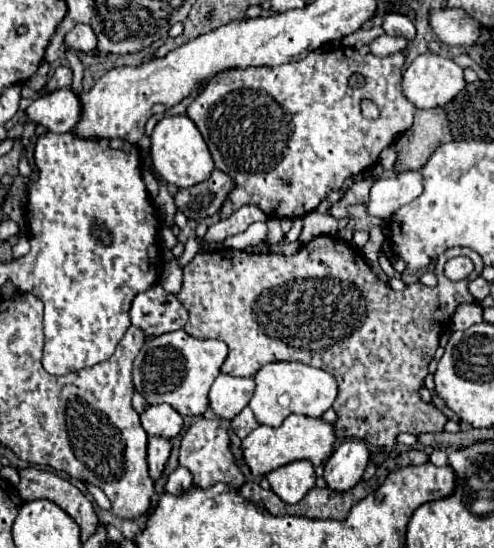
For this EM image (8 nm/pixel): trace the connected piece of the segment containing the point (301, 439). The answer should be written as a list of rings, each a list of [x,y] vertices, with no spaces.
[[[291,414],[279,428],[271,428],[271,426],[255,428],[241,442],[241,450],[253,474],[269,474],[271,470],[285,466],[289,462],[295,462],[295,460],[309,460],[313,466],[321,466],[333,454],[335,442],[337,442],[337,436],[333,432],[331,422],[323,418]]]

